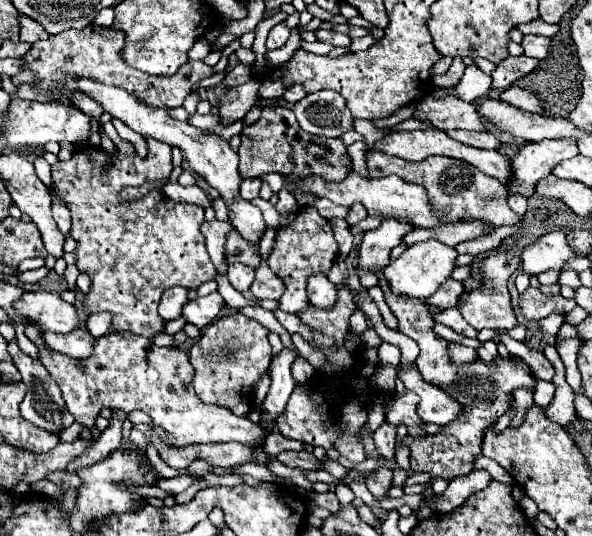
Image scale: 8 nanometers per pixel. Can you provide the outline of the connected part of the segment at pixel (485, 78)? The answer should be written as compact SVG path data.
M466 66L464 76L460 80L458 86L454 86L452 90L436 90L434 96L444 96L444 94L456 94L466 102L478 102L482 98L488 96L490 92L490 82L492 78L488 74L484 74L478 66Z

